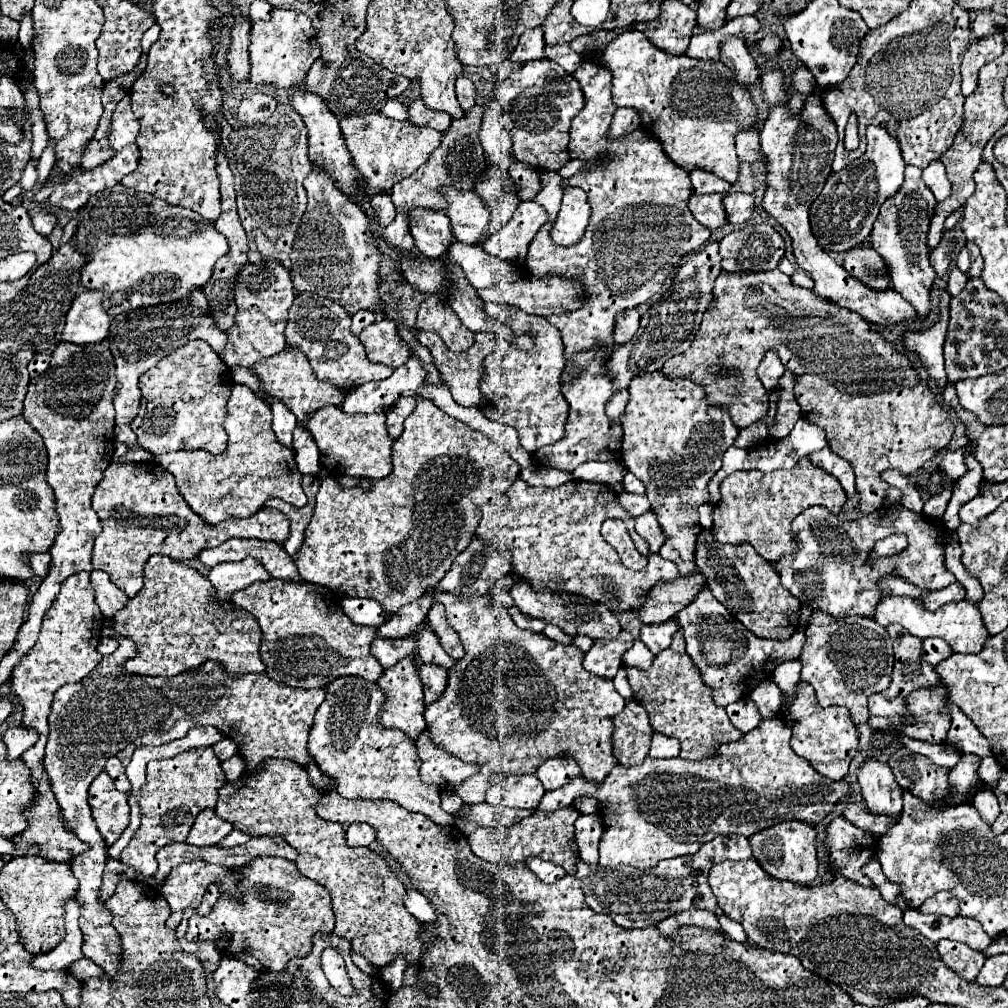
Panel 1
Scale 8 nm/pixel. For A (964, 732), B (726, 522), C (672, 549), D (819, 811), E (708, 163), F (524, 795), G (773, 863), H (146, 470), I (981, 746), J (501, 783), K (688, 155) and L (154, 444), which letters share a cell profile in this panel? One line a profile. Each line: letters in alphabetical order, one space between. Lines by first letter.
A I
B
C
D
E K
F J
G
H
L

